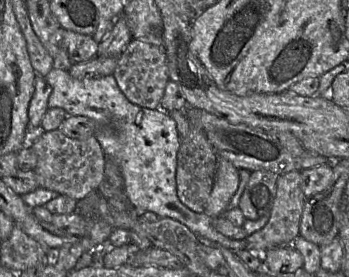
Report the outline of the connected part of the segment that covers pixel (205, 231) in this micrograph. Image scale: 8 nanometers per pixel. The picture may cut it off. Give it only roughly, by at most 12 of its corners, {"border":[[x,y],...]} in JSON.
{"border":[[53,67],[49,108],[95,121],[139,216],[246,249],[179,200],[181,141],[167,111],[131,103],[113,75]]}

